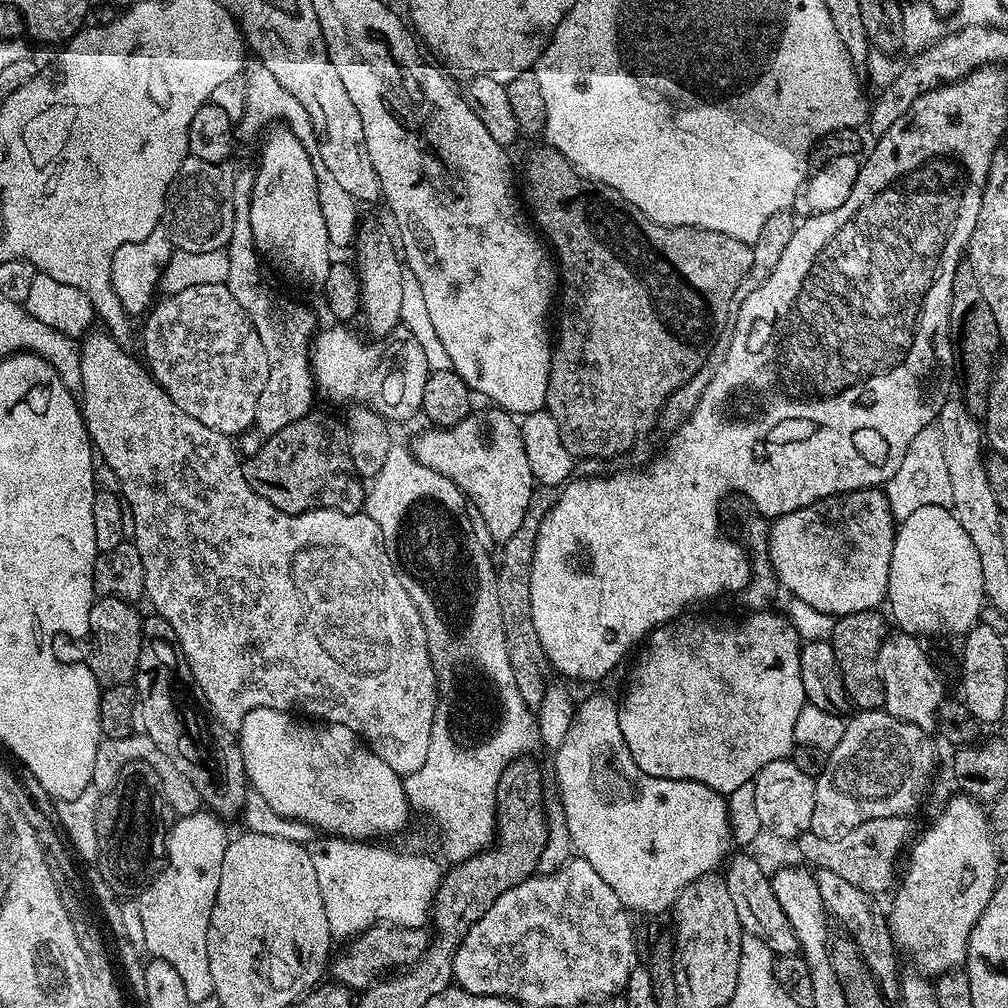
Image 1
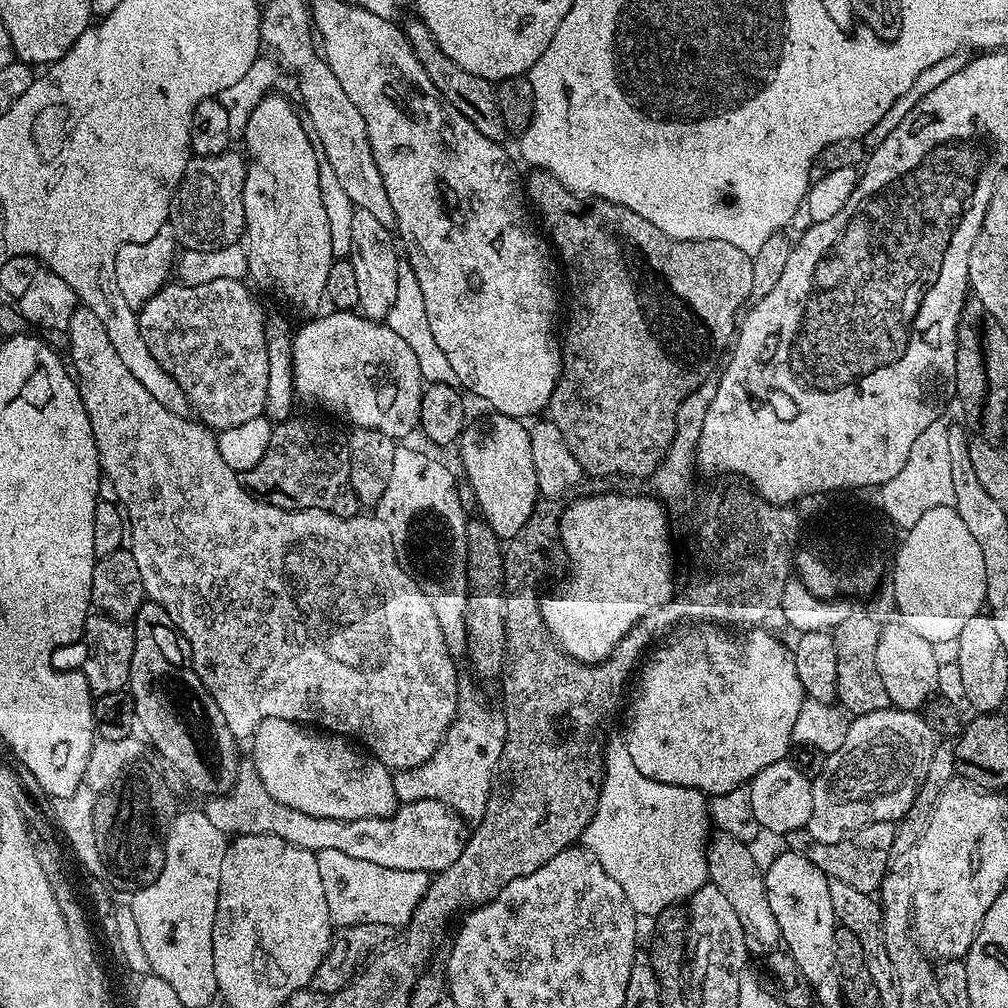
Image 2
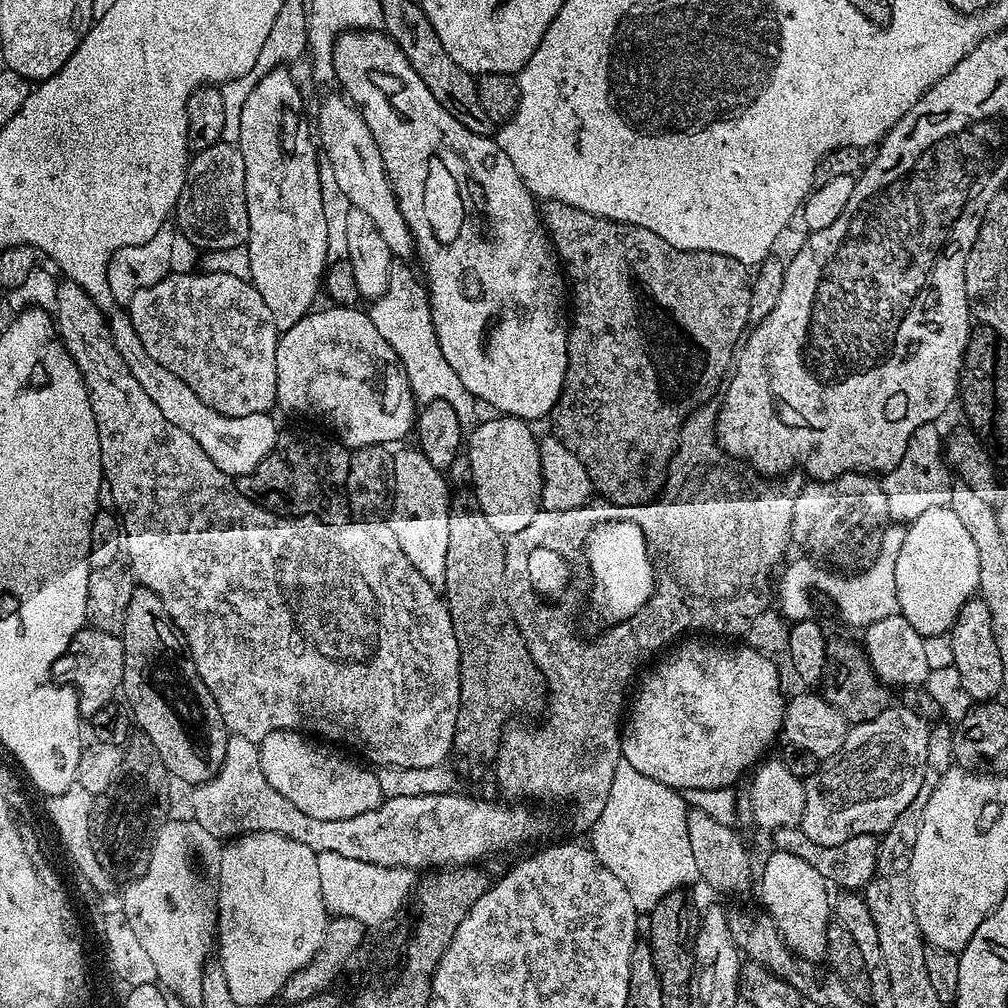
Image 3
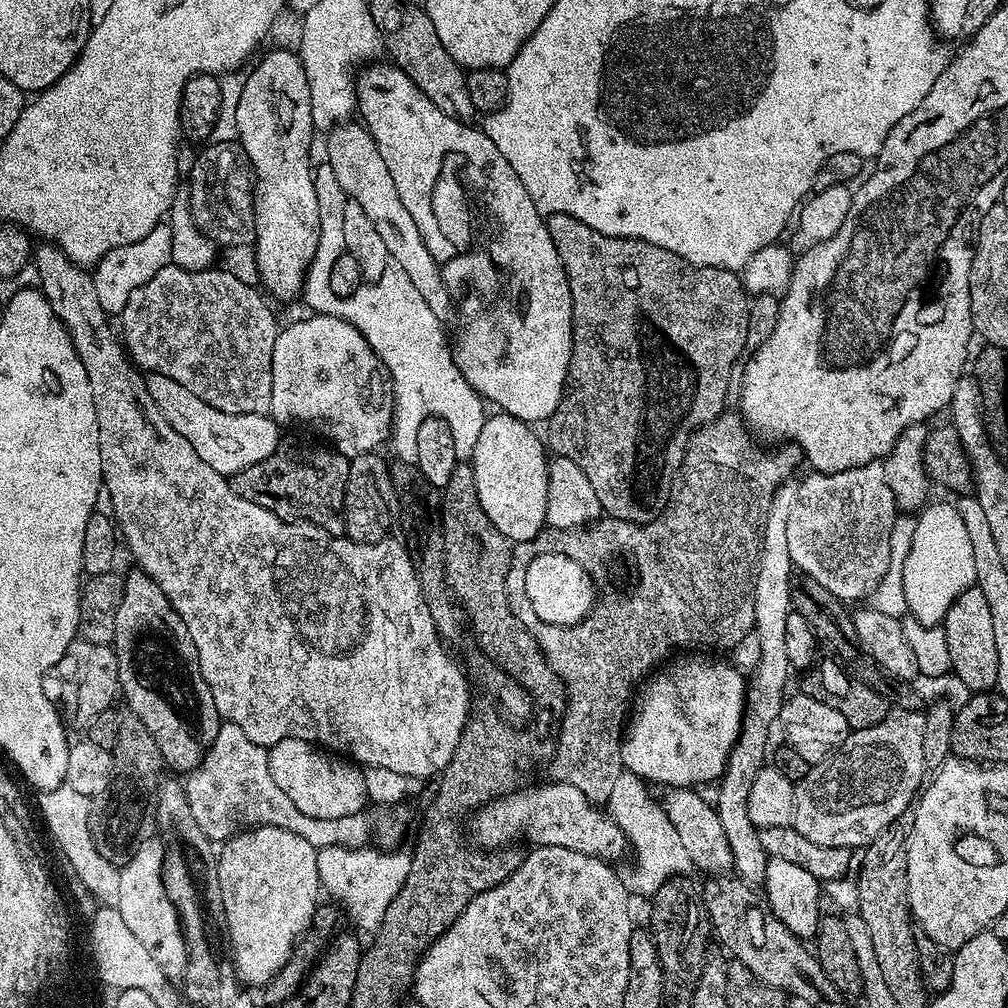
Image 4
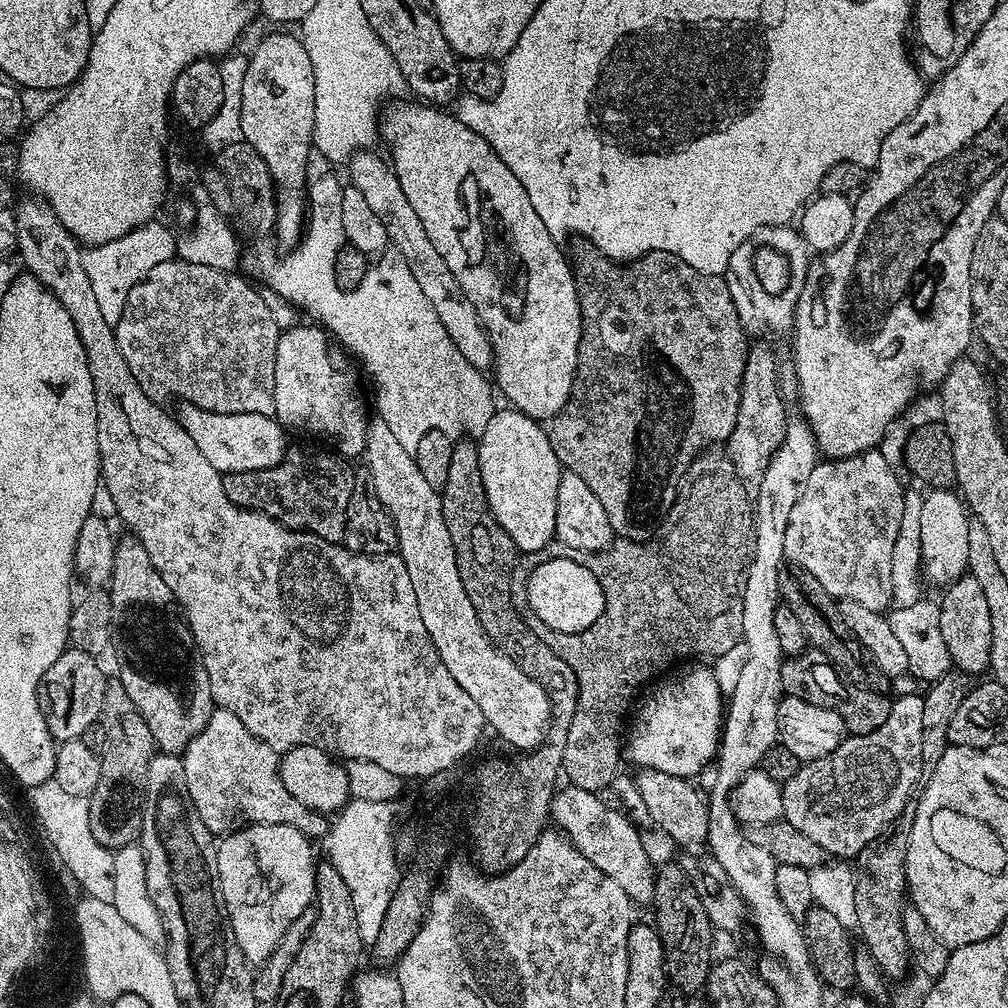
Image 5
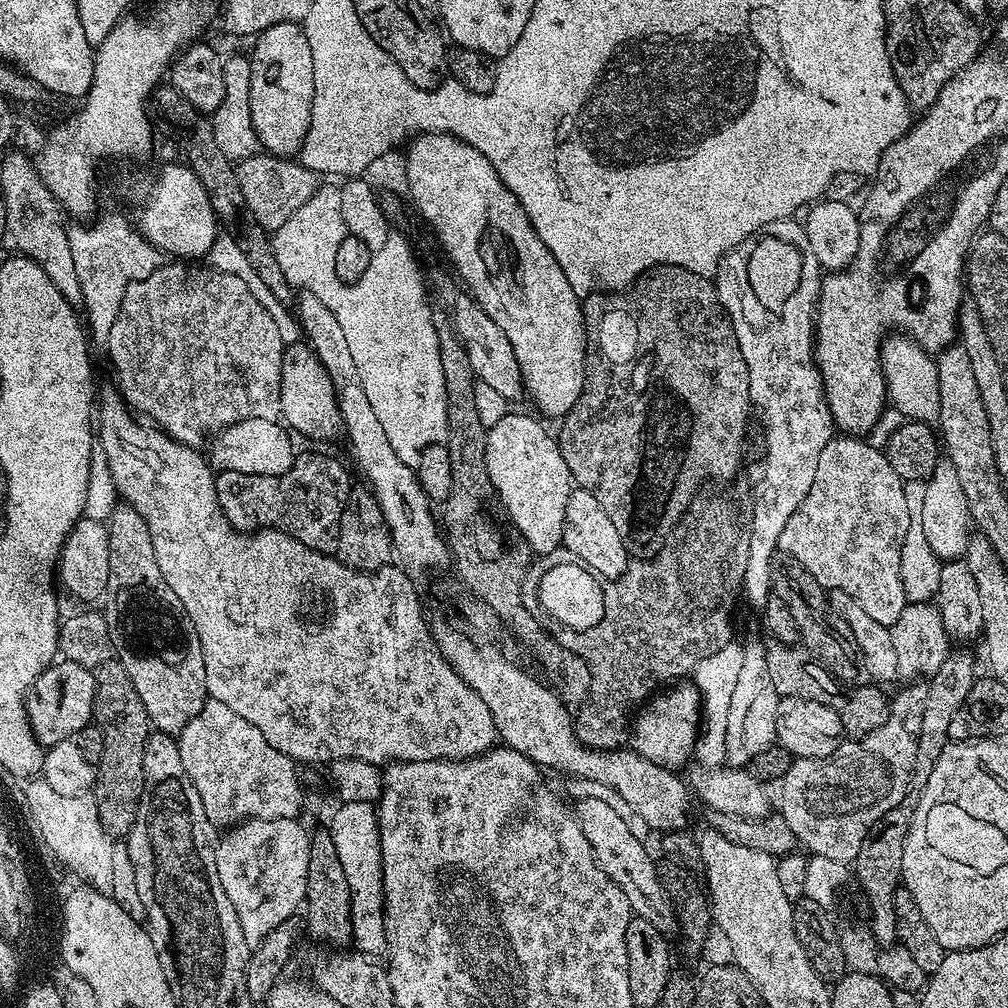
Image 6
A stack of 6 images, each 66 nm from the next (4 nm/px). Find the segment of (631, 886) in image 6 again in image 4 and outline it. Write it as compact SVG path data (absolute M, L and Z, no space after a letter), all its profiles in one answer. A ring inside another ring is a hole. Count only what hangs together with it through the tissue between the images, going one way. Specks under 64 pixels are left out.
M551 782L552 784L544 784L541 788L524 788L519 790L509 791L507 794L497 795L495 800L491 800L489 804L485 804L483 808L475 813L476 821L472 824L472 832L476 835L475 843L484 850L495 850L505 846L515 845L517 842L524 842L520 840L529 840L529 845L539 846L545 848L546 846L562 846L566 850L574 850L578 854L586 854L587 856L597 856L599 860L606 860L609 862L616 862L616 859L623 854L624 850L629 847L628 839L624 836L623 830L612 820L610 815L603 807L594 805L590 802L590 798L586 798L586 794L582 794L582 790L573 784L562 784L559 782Z

